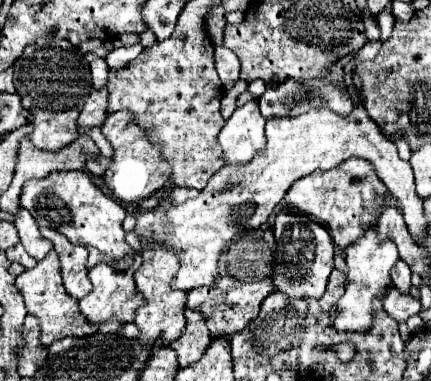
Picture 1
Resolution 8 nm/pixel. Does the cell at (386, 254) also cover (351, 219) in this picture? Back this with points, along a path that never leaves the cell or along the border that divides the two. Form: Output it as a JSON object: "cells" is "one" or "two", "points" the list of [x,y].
{"cells":"two","points":[[341,251],[343,249],[348,248],[348,246],[355,244],[356,240],[364,236],[366,232],[369,232],[371,229],[375,229]]}

